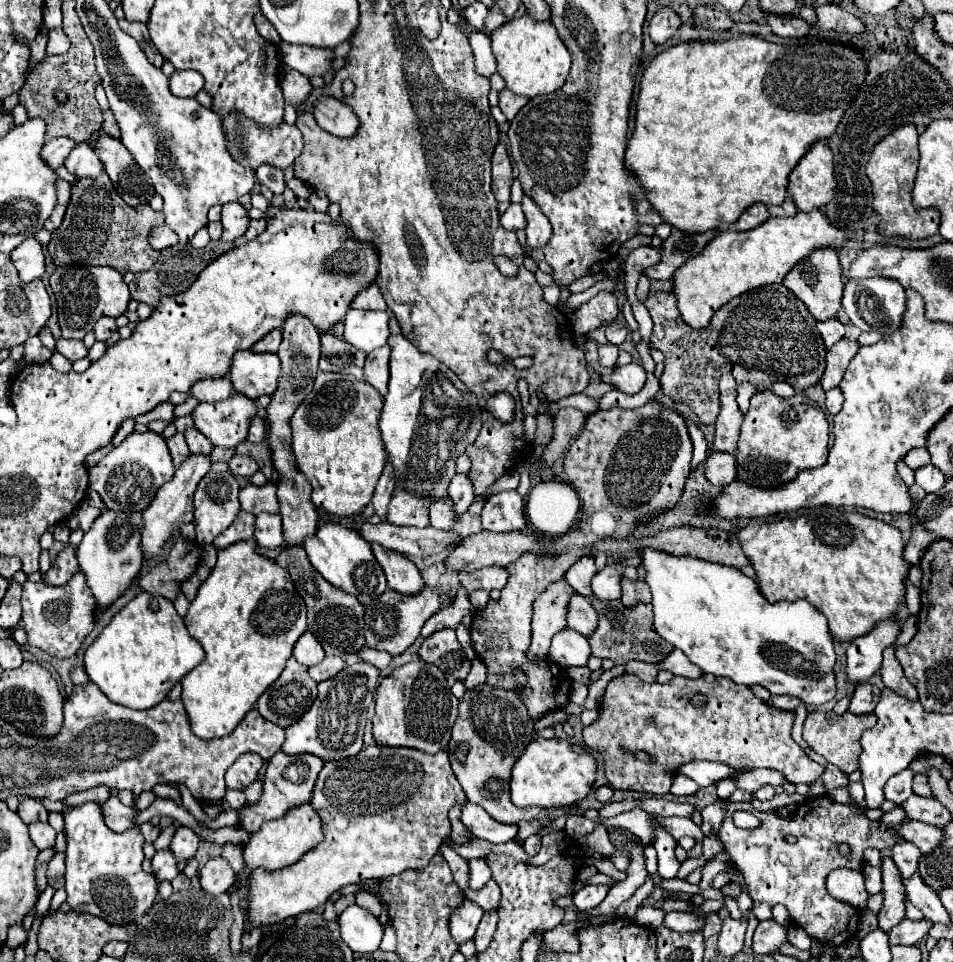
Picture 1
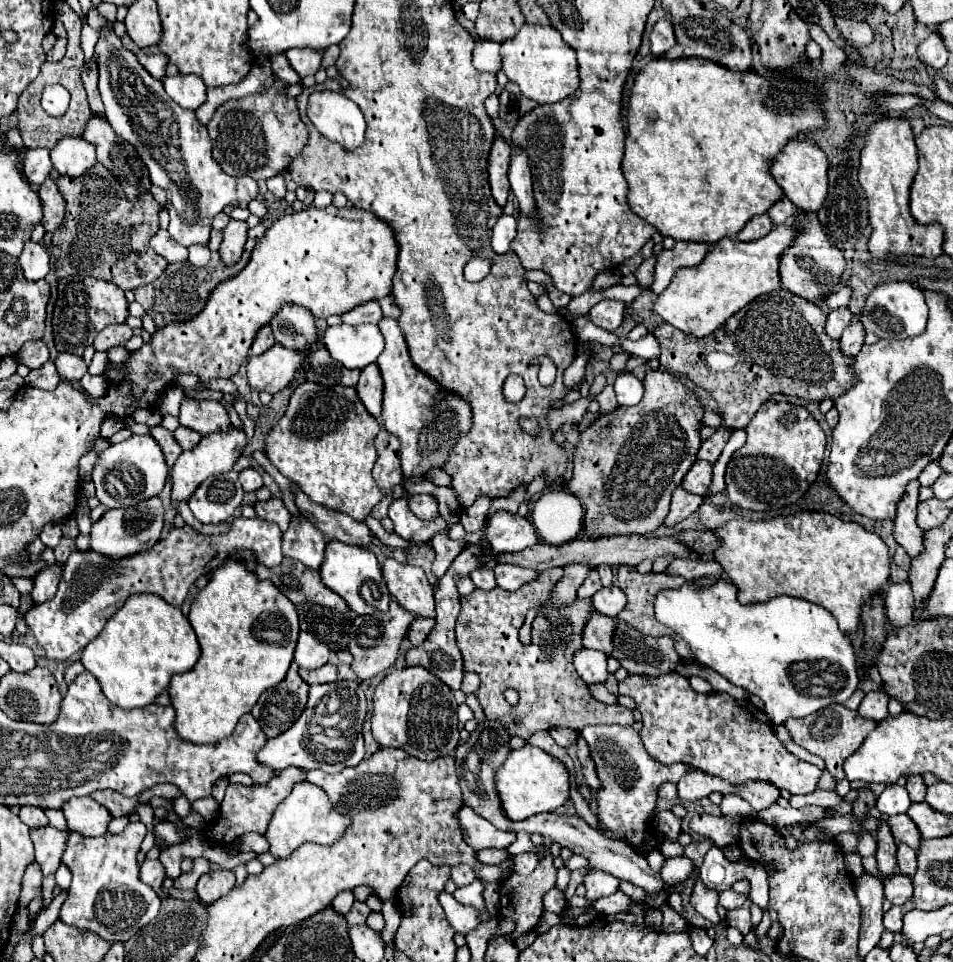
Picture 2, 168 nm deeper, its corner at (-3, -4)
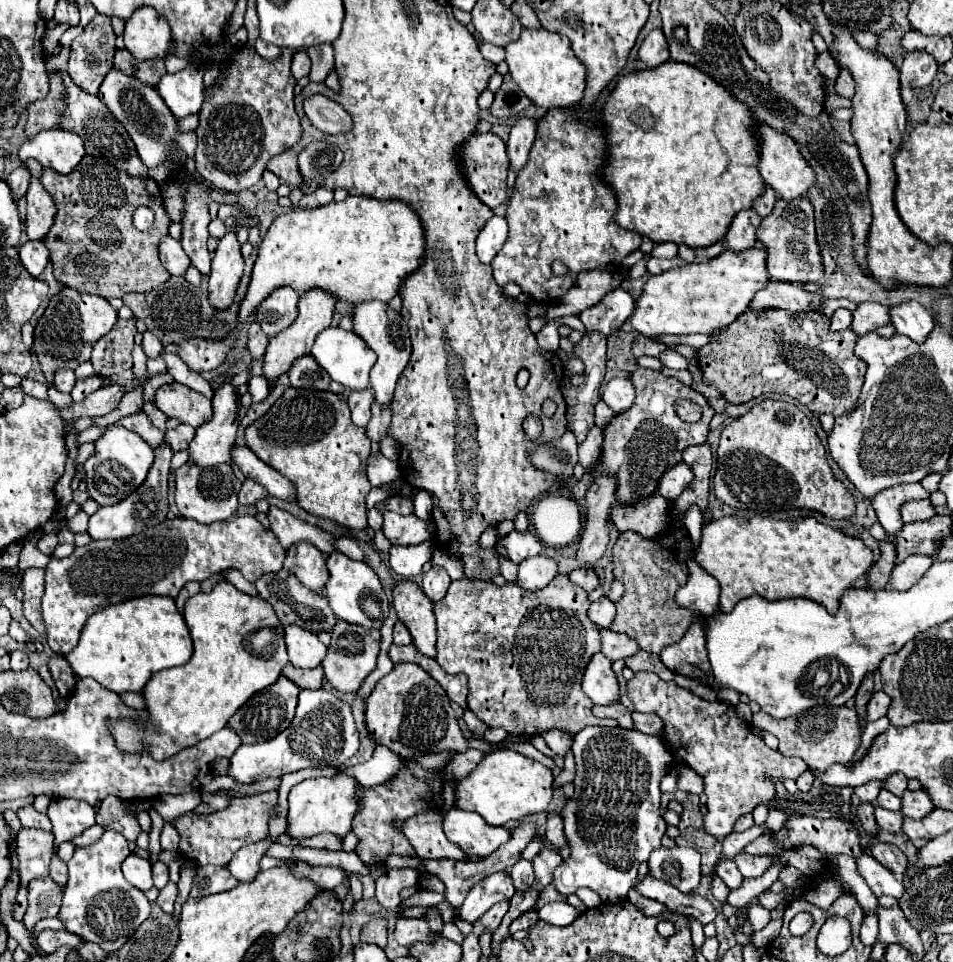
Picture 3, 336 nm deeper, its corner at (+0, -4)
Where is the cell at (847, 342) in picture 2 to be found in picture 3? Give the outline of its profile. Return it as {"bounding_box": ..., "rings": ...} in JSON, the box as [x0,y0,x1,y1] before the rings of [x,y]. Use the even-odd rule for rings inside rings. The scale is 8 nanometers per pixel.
{"bounding_box":[851,302,891,336],"rings":[[[863,302],[863,304],[859,304],[859,308],[853,314],[851,328],[857,336],[863,336],[869,330],[877,330],[877,328],[887,326],[887,324],[891,324],[889,306],[877,304],[877,302]]]}

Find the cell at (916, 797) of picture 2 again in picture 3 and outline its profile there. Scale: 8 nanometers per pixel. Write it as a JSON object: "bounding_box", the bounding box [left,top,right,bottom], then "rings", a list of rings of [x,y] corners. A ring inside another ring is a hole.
{"bounding_box":[883,774,907,796],"rings":[[[891,774],[883,782],[883,788],[889,790],[889,792],[893,792],[895,796],[903,796],[903,792],[907,790],[907,778],[903,774]]]}

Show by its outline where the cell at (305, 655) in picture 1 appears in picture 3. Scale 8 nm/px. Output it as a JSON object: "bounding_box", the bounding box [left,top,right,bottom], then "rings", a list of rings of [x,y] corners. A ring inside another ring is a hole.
{"bounding_box":[283,624,327,668],"rings":[[[295,624],[283,626],[283,630],[285,630],[289,662],[295,668],[315,668],[323,662],[327,654],[327,646],[319,642],[319,638],[313,632],[307,632]]]}

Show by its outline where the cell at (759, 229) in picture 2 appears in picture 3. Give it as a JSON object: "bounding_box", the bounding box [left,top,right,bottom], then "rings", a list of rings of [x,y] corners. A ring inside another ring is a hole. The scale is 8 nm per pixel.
{"bounding_box":[725,210,761,252],"rings":[[[741,210],[739,216],[733,218],[733,222],[727,230],[727,236],[725,236],[727,248],[733,252],[755,248],[757,246],[755,232],[757,232],[759,224],[761,224],[761,218],[753,210]]]}

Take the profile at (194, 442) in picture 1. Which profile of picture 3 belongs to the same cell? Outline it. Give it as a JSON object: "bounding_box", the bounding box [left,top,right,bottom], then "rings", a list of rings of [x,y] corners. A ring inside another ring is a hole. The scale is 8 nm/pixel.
{"bounding_box":[165,424,195,452],"rings":[[[179,424],[175,430],[165,432],[165,440],[173,452],[189,448],[189,442],[193,440],[193,436],[195,436],[195,428],[191,428],[187,424]]]}

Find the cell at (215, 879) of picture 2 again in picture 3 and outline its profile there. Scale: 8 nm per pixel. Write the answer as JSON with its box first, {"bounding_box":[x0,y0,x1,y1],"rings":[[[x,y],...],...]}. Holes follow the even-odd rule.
{"bounding_box":[191,864,239,898],"rings":[[[213,864],[199,866],[197,876],[193,880],[193,888],[191,888],[191,898],[227,892],[227,890],[233,890],[237,884],[239,882],[231,876],[231,872],[227,868],[219,868]]]}

